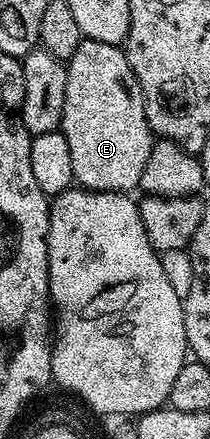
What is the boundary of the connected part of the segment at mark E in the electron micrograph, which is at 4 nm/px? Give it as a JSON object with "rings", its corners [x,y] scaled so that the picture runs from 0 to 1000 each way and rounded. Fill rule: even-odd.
{"rings":[[[400,87],[314,153],[290,294],[329,319],[357,415],[405,433],[638,435],[719,353],[729,308],[690,264],[671,191],[614,155],[600,121],[567,105]]]}

